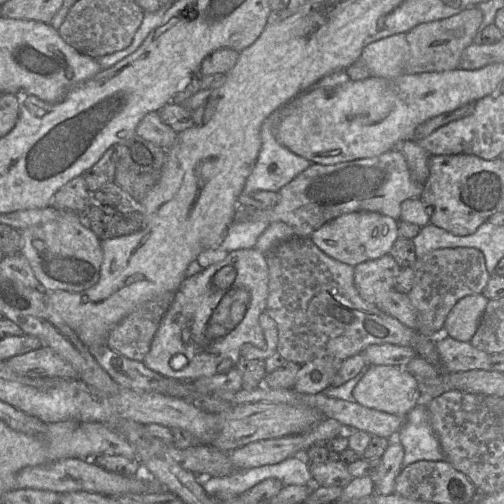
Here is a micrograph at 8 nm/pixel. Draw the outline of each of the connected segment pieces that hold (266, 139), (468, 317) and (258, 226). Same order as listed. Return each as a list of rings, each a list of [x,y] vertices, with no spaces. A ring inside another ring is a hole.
[[[284,108],[276,110],[262,124],[261,148],[255,165],[246,179],[243,193],[278,192],[312,162],[291,152],[275,138]]]
[[[482,293],[468,295],[460,299],[447,315],[443,334],[458,341],[470,342],[488,301]]]
[[[236,220],[234,221],[221,244],[227,252],[254,248],[257,239],[269,223],[264,221]]]

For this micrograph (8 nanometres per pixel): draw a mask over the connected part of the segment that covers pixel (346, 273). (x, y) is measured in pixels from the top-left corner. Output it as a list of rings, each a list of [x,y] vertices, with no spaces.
[[[293,236],[284,240],[266,254],[266,261],[268,265],[269,284],[268,284],[268,297],[266,302],[265,312],[275,321],[278,329],[278,343],[276,352],[278,352],[287,362],[295,362],[302,365],[315,358],[334,356],[341,360],[348,359],[349,357],[361,353],[365,348],[373,344],[394,344],[399,346],[412,347],[414,349],[415,337],[419,334],[417,331],[405,326],[393,316],[380,310],[376,305],[366,302],[359,294],[354,283],[354,267],[346,263],[335,260],[323,251],[321,251],[311,240],[310,236]]]

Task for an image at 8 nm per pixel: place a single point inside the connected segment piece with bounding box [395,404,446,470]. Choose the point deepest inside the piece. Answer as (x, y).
(419, 442)

